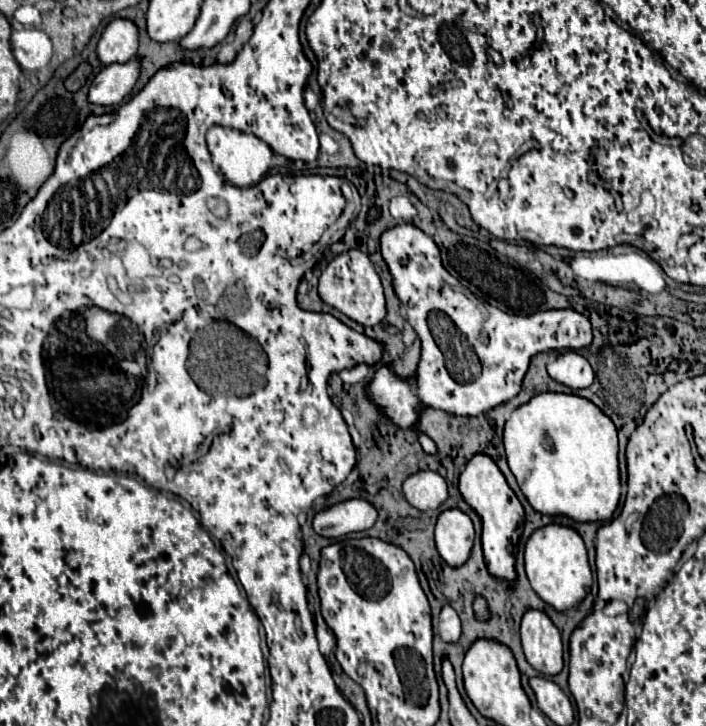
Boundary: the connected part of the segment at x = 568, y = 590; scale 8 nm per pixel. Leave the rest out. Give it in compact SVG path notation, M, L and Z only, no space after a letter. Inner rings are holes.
M547 525L529 537L525 547L525 569L535 593L559 613L577 609L593 585L583 539L575 529L563 525Z

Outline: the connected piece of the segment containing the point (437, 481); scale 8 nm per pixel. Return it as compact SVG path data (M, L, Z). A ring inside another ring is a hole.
M421 471L403 483L403 493L409 505L419 511L437 509L447 499L447 483L435 471Z

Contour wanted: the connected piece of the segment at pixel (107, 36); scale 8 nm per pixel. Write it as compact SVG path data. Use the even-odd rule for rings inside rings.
M127 19L111 21L99 43L97 43L97 57L103 65L113 63L127 63L137 53L137 27Z

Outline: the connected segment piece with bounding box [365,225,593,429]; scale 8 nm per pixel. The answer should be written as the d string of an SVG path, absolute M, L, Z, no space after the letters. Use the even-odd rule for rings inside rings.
M415 225L387 229L381 237L381 253L393 275L393 287L405 307L407 321L421 339L421 359L413 382L401 380L387 367L387 373L375 371L365 393L381 409L381 415L401 429L417 425L419 413L427 407L455 415L491 411L519 395L533 355L555 349L583 349L593 341L589 319L573 309L519 317L503 313L475 297L443 267L439 247ZM433 311L439 311L439 317L445 319L439 323L439 345L429 327L429 315Z

